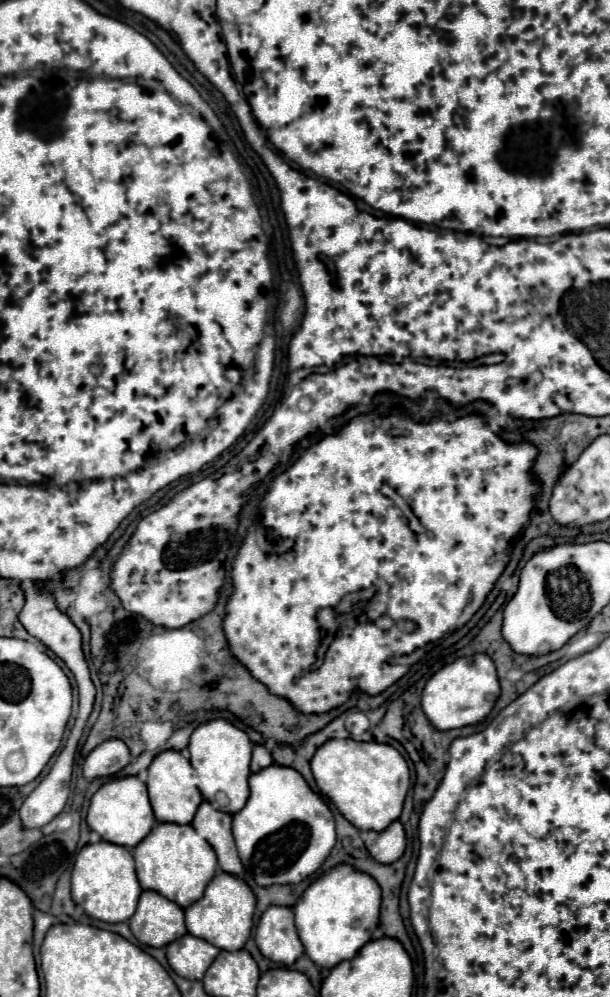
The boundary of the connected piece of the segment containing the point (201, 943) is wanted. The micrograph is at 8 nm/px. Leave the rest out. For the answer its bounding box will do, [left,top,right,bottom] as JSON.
[166,936,220,980]

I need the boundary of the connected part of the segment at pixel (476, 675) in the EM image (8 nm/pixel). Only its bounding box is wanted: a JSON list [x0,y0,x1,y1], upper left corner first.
[422,654,500,730]

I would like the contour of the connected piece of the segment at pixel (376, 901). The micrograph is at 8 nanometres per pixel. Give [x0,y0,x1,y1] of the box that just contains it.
[294,864,380,968]

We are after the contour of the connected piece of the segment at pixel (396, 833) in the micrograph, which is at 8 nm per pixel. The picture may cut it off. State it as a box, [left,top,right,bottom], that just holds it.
[364,820,406,864]

